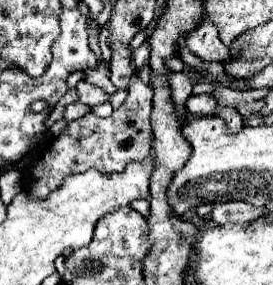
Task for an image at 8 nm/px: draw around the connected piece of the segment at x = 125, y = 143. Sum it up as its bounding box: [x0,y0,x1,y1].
[27,76,153,200]

